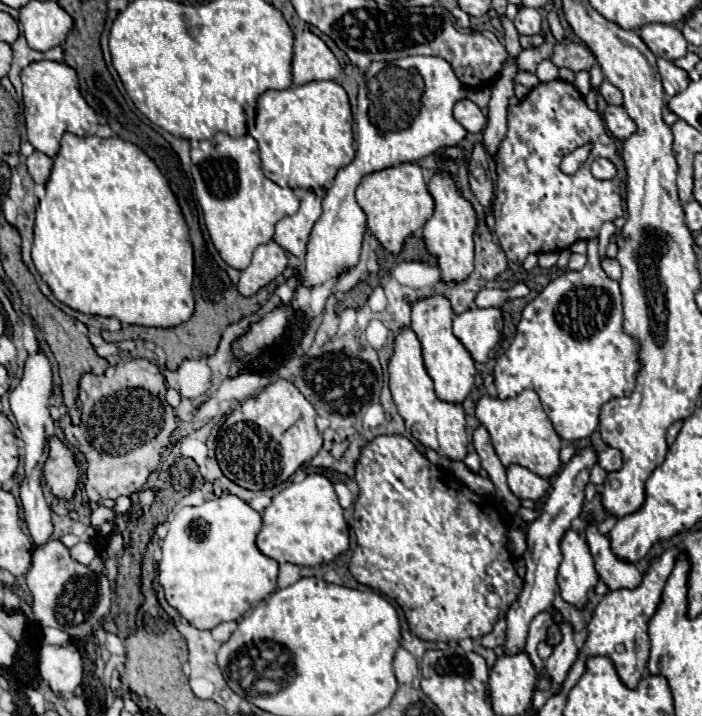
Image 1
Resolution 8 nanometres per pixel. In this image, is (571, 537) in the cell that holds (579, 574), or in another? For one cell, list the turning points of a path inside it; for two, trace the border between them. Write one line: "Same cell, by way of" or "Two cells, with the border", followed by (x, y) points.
Same cell, by way of (581, 570)

